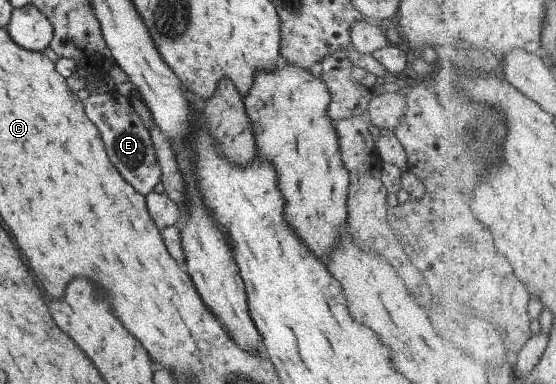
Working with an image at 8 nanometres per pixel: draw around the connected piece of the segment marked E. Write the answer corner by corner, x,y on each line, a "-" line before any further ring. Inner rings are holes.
115,91
106,94
90,92
83,100
83,109
90,122
96,124
99,134
104,140
104,148
108,150
108,158
112,166
122,174
122,178
142,196
146,196
158,184
161,172
151,146
149,132
136,116
128,97
122,97

